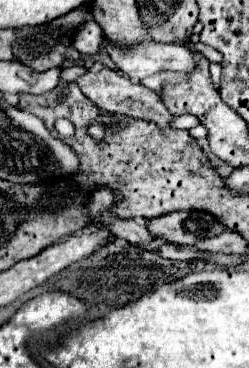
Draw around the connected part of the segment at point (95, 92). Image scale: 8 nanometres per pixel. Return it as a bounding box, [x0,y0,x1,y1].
[78,62,172,130]

